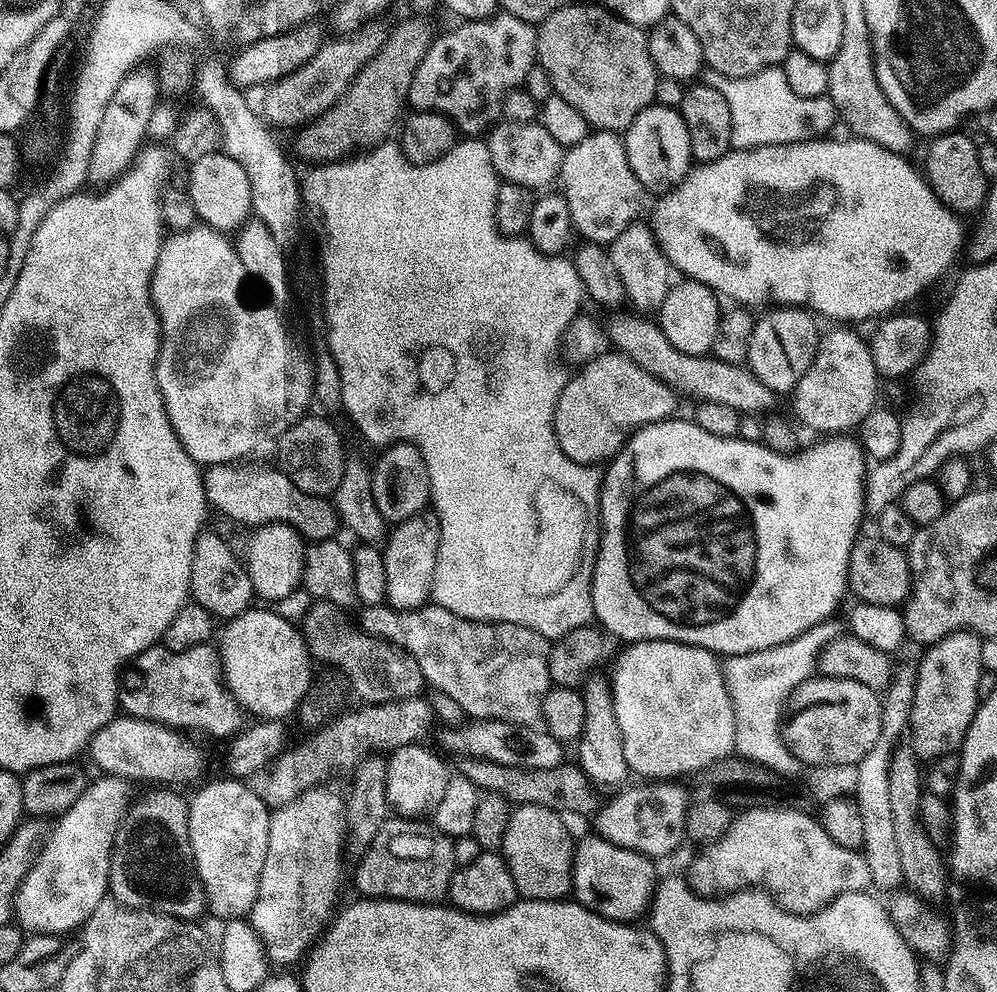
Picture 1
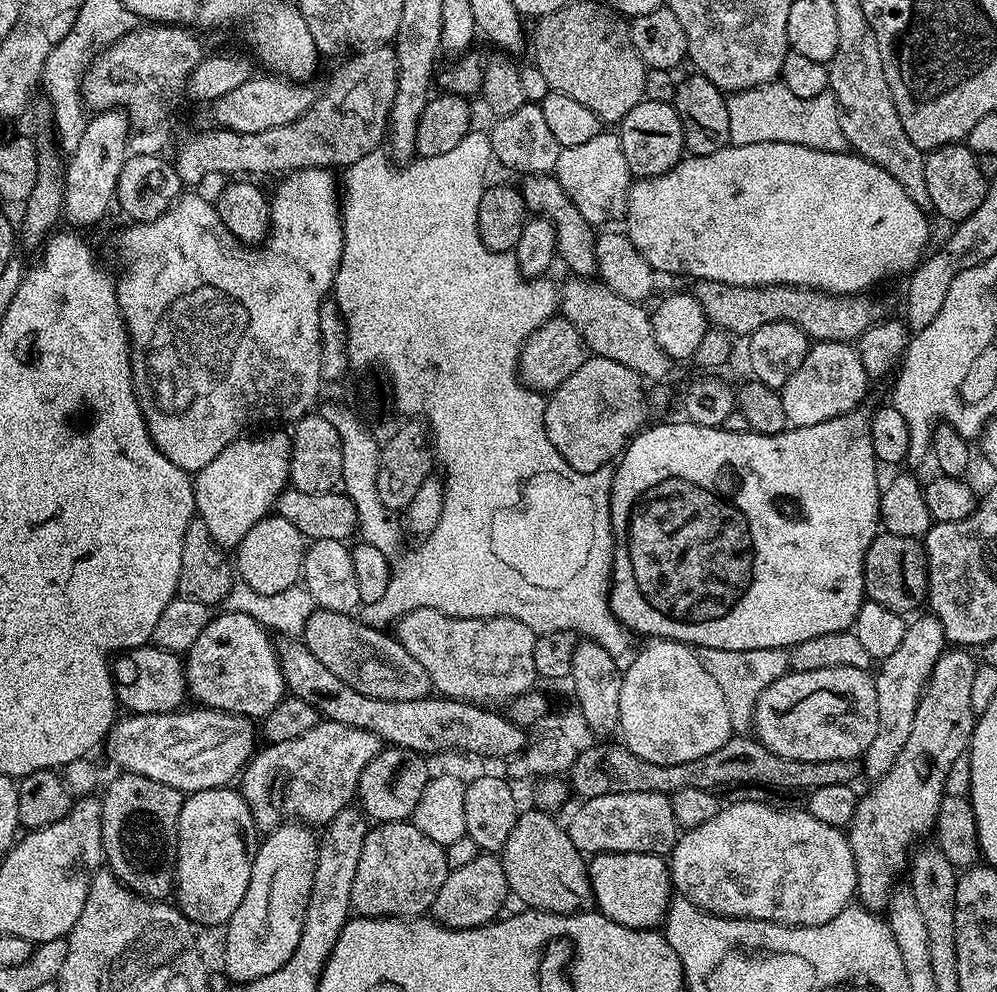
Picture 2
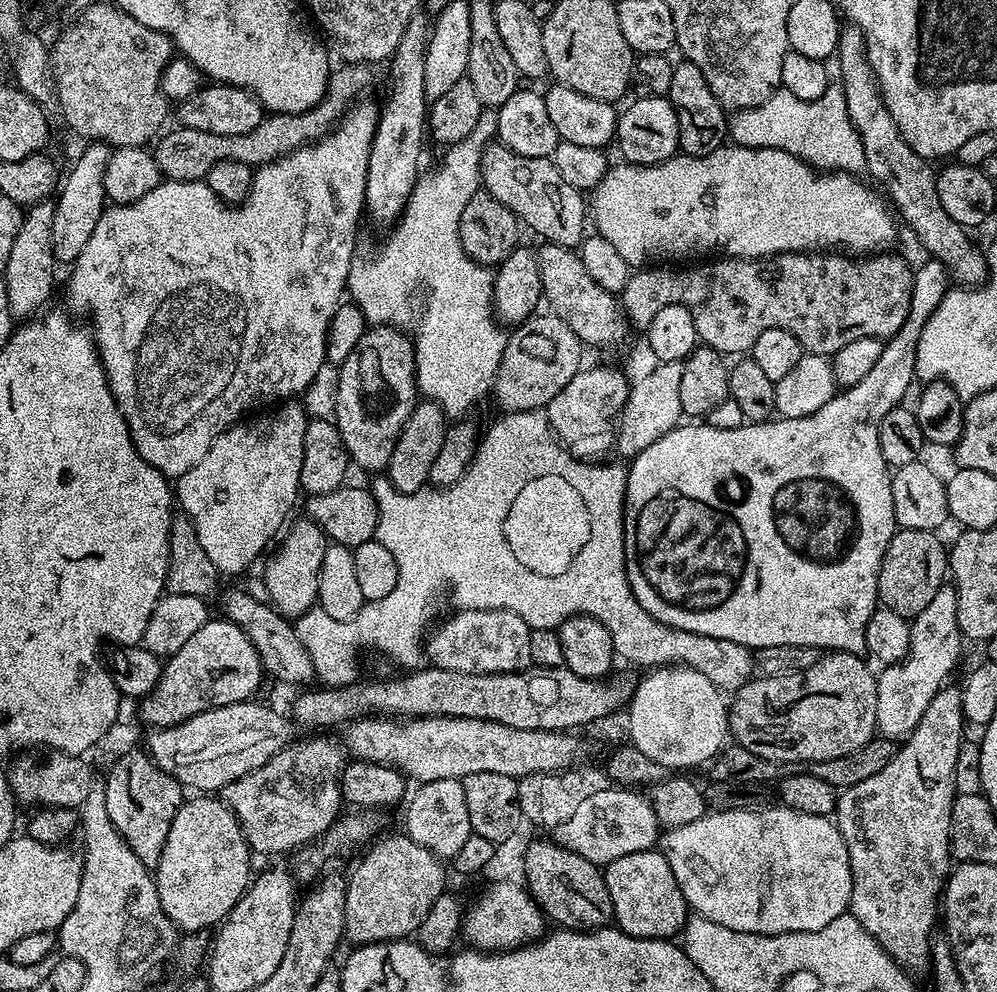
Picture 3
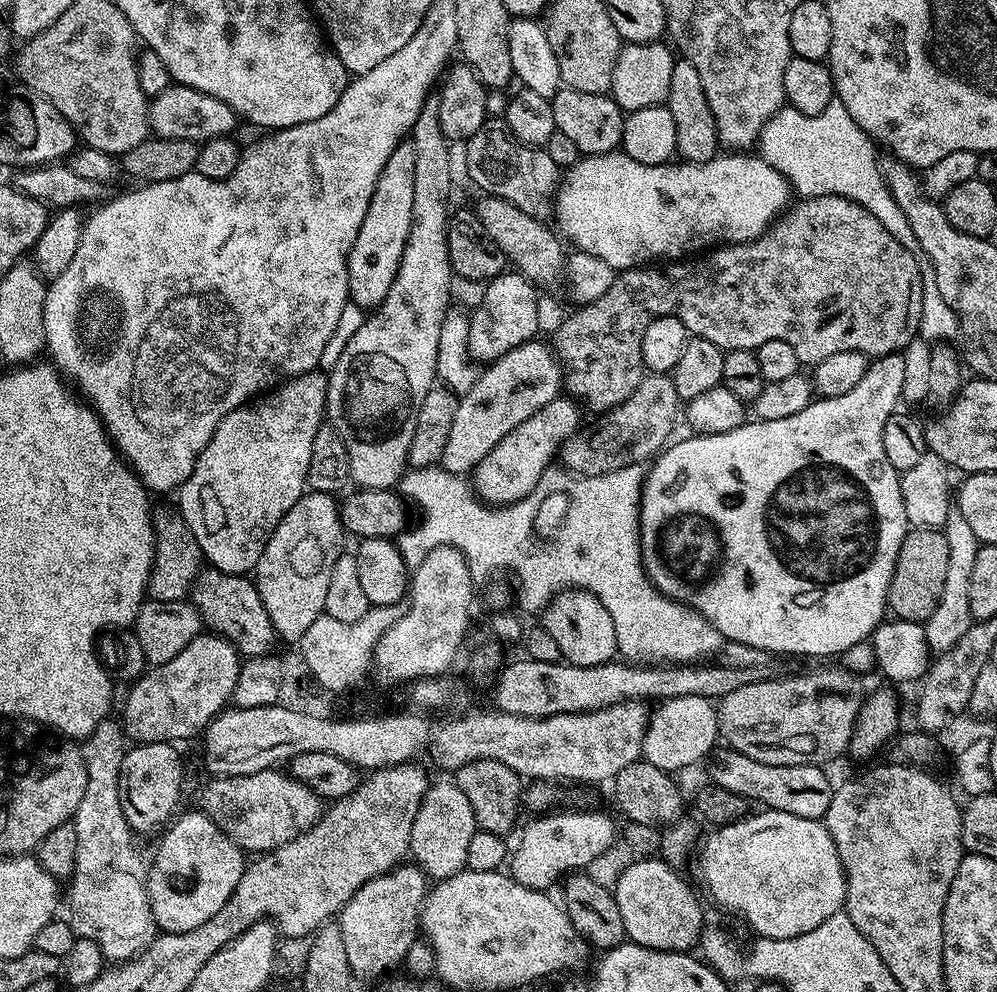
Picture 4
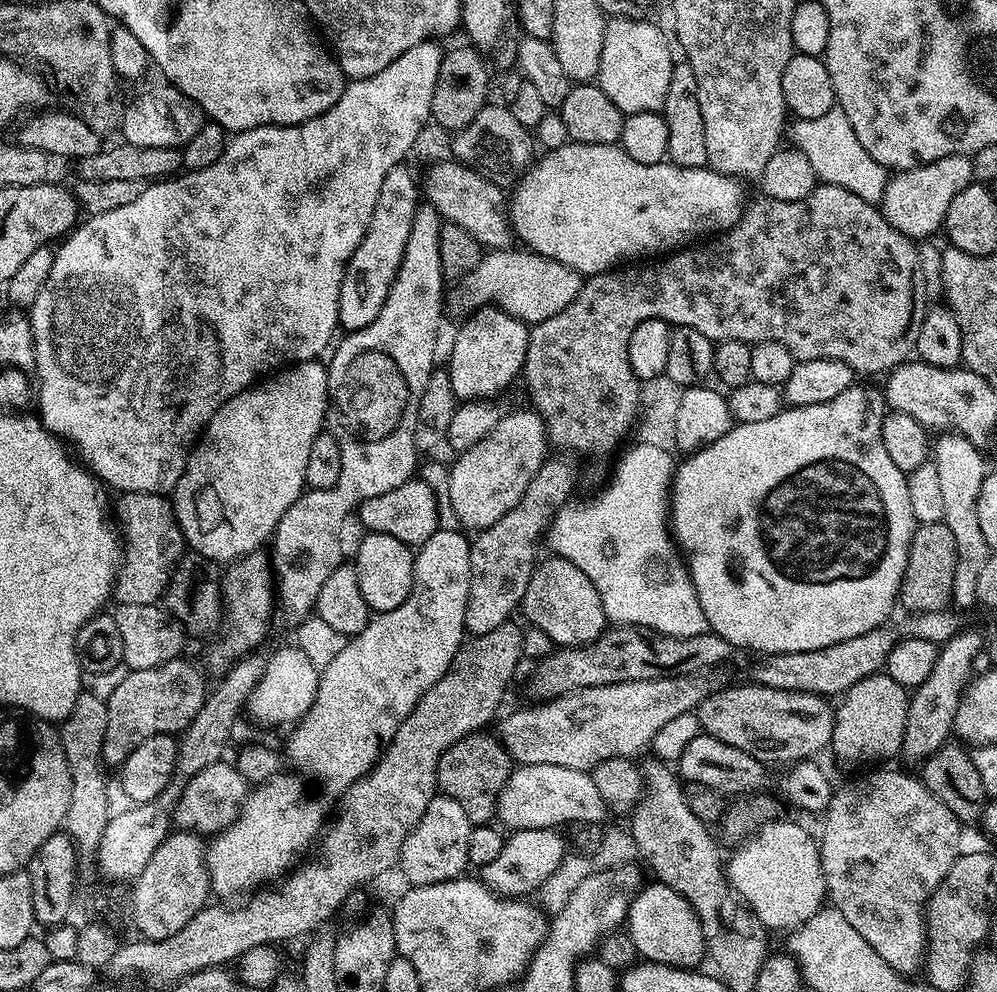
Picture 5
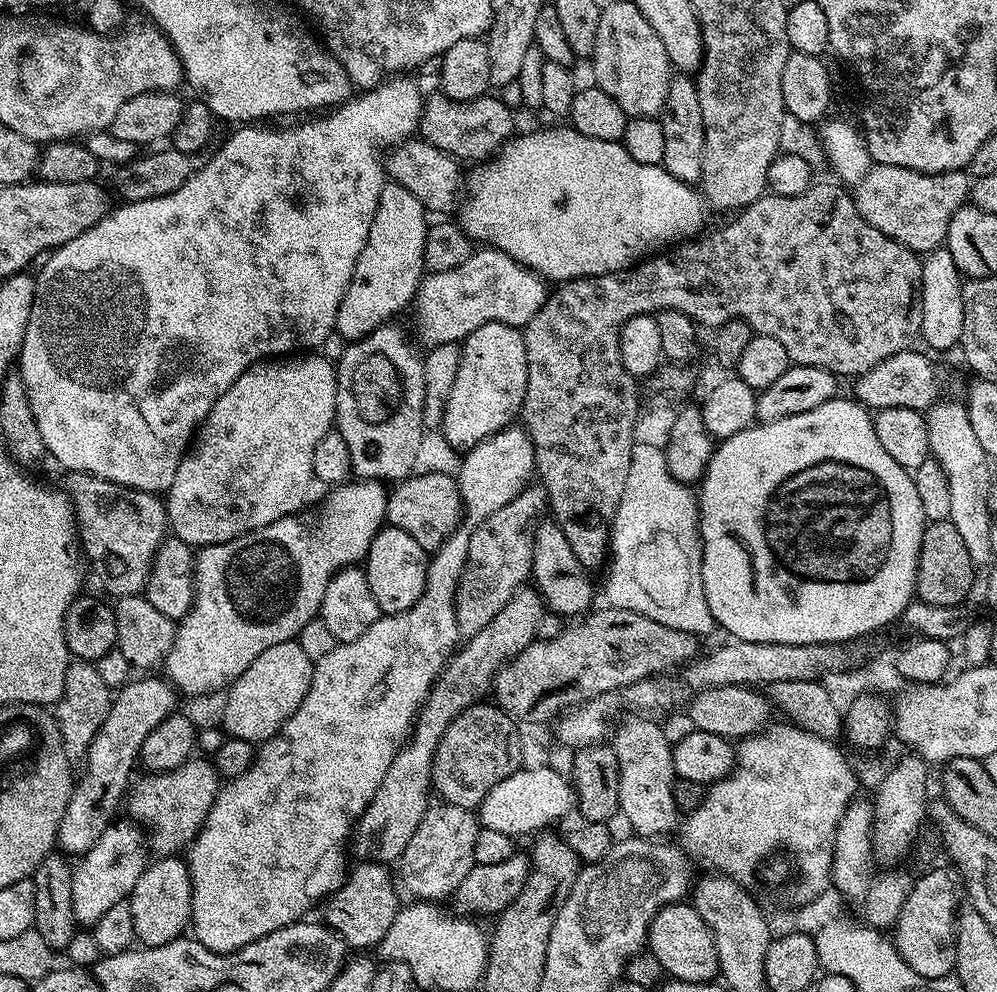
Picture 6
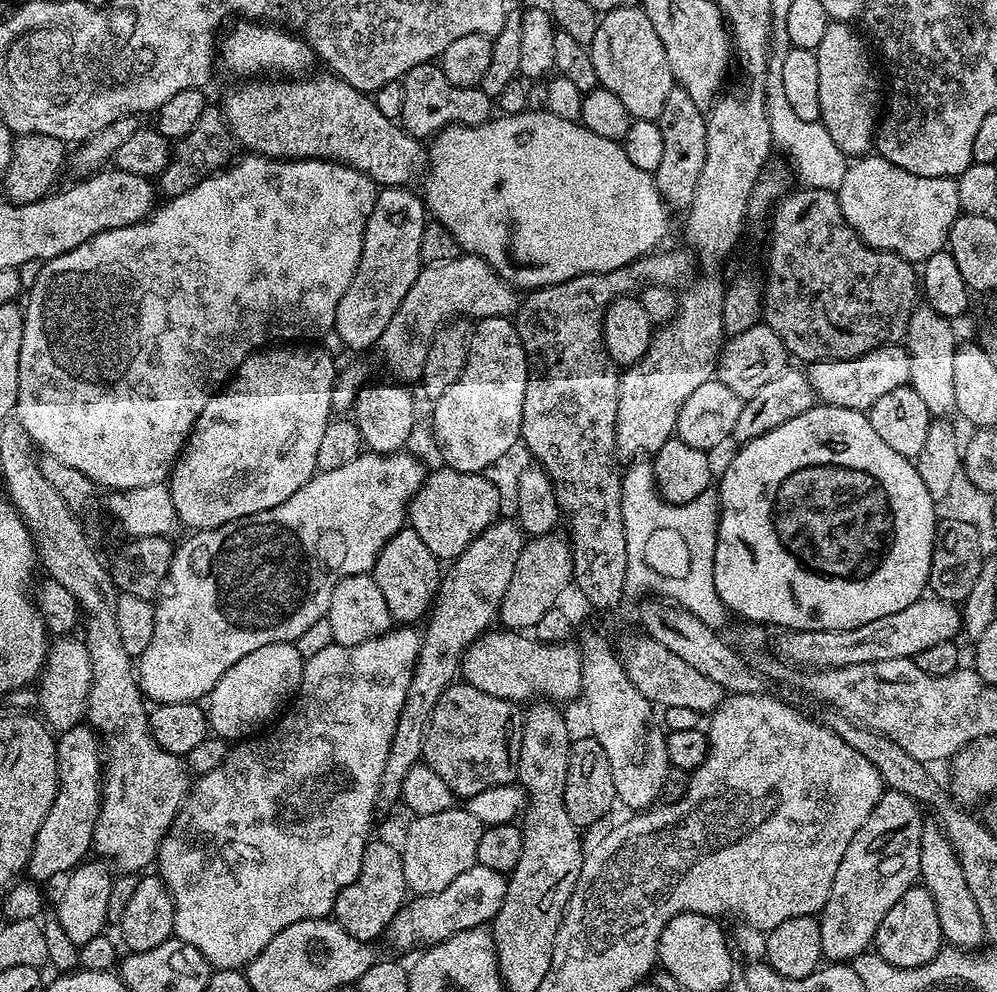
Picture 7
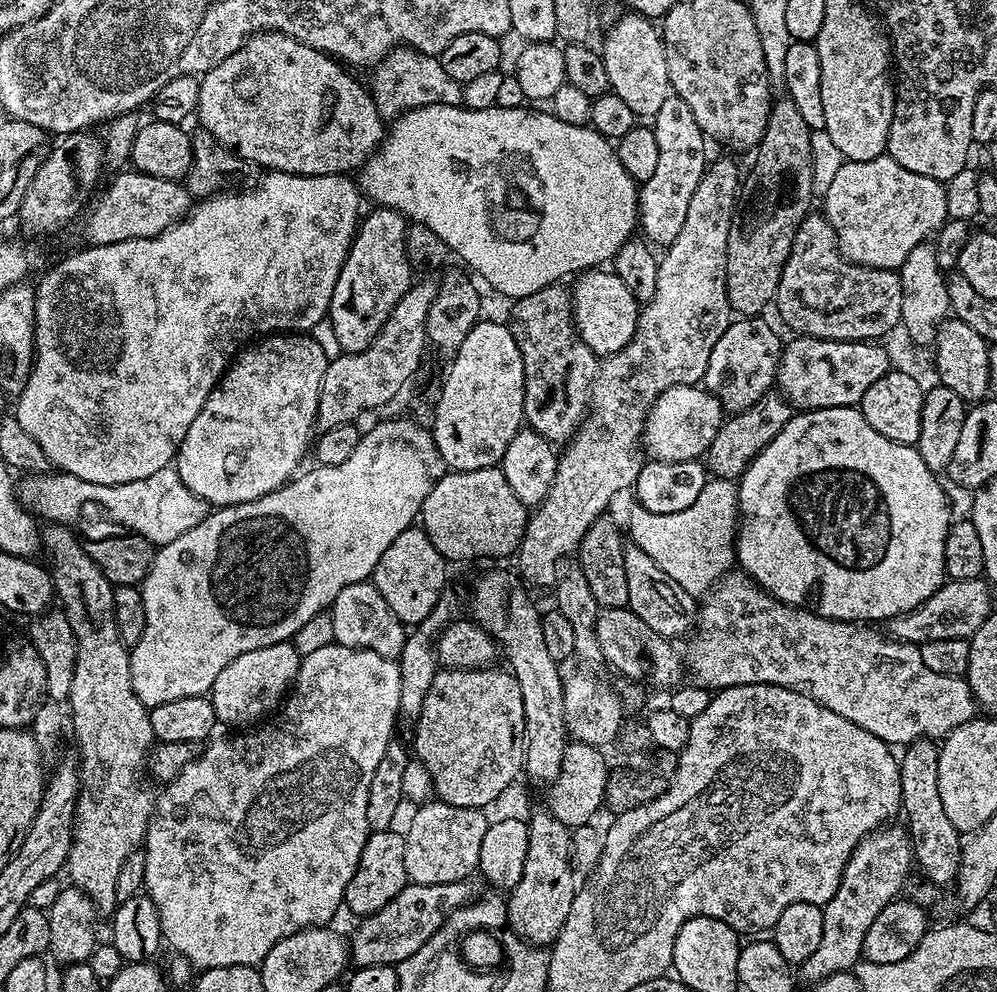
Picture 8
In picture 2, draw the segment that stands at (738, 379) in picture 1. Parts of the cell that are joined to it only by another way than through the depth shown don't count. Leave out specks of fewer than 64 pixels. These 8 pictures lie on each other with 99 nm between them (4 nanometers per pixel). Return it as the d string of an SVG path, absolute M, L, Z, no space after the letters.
M568 278L560 288L559 311L582 334L591 355L622 362L645 381L664 380L671 374L674 362L658 346L649 309L644 307L643 303L614 294L596 278Z

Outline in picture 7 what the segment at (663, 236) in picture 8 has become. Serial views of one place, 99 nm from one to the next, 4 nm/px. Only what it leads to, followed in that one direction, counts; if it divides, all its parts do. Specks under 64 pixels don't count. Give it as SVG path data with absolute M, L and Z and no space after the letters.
M673 86L662 106L658 123L662 130L662 163L654 174L656 185L673 209L686 210L694 198L698 174L702 174L702 162L706 162L706 112L698 107L690 94L686 94L684 88Z

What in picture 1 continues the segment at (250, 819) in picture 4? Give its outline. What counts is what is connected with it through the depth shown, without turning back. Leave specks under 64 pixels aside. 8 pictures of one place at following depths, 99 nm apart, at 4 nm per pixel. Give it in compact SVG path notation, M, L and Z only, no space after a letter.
M423 695L385 704L364 704L357 712L337 715L315 729L301 744L287 747L272 761L267 769L268 781L262 795L269 805L279 806L301 796L306 790L321 787L339 772L351 773L366 756L387 754L407 744L423 741L431 724L432 708Z

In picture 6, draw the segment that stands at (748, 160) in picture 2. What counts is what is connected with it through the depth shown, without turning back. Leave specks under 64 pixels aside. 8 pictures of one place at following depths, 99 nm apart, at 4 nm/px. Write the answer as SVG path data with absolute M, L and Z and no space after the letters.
M571 126L562 127L537 127L536 132L528 132L525 136L513 135L497 155L477 163L473 167L476 169L469 176L467 173L466 195L458 208L458 213L460 212L458 223L460 229L474 242L505 252L507 256L514 258L522 266L543 276L545 281L567 282L580 280L583 276L601 276L611 272L621 272L623 268L631 268L633 264L659 253L669 246L691 241L705 231L704 208L706 209L706 201L693 185L674 178L674 174L670 174L661 165L634 162L634 158L630 158L630 154L624 149L621 141L602 142L602 138L586 138L586 134L578 134L578 130L574 130Z

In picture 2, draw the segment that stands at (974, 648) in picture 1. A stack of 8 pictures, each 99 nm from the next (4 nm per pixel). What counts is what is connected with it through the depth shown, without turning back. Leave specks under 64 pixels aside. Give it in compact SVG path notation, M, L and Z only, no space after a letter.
M956 646L945 650L938 658L934 670L920 695L918 710L914 710L914 727L910 730L910 738L906 738L906 746L902 746L902 754L890 766L886 775L879 777L876 784L864 797L855 801L852 809L852 822L846 829L850 850L856 859L857 884L855 895L859 903L869 910L884 910L892 896L892 889L897 883L896 875L909 867L910 857L917 843L916 836L924 836L933 831L938 818L938 806L945 796L946 770L951 764L965 755L968 745L972 743L972 732L976 729L977 709L972 709L972 695L976 692L976 664L978 660L971 651Z

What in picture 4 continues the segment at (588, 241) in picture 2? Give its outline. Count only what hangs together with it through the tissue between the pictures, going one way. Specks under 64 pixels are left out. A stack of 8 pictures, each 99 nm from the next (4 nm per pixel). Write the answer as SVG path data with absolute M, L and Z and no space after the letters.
M492 118L467 140L463 148L468 176L481 188L481 193L502 198L518 206L522 214L530 214L541 222L547 221L553 215L562 168L550 158L544 146L524 144L514 139L503 119Z

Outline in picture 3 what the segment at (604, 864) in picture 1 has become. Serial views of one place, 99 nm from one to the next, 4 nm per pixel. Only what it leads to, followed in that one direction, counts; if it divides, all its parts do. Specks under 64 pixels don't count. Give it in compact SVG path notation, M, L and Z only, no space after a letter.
M660 851L626 854L607 864L603 873L610 890L612 915L620 931L651 940L672 940L683 933L690 909L675 881L670 862Z

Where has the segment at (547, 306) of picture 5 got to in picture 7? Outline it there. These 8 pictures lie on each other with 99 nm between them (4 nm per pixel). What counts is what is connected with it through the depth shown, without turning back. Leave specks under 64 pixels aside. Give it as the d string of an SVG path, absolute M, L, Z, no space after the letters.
M461 254L446 262L424 264L418 278L414 278L414 286L406 290L402 306L394 310L394 318L390 318L386 330L382 330L378 348L384 351L397 381L416 382L426 366L430 342L434 342L434 334L438 334L445 324L457 318L479 322L495 316L511 317L517 307L517 289L501 278L482 258Z

